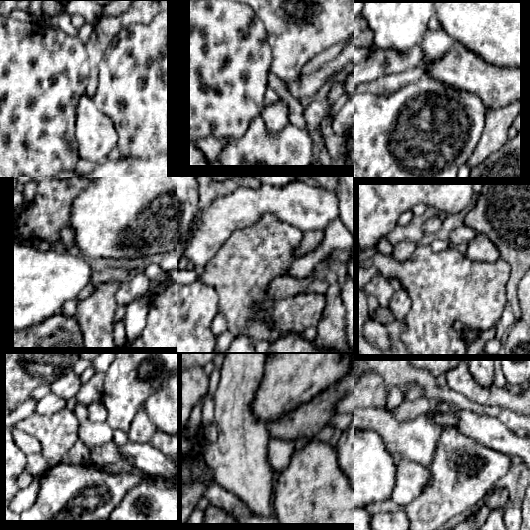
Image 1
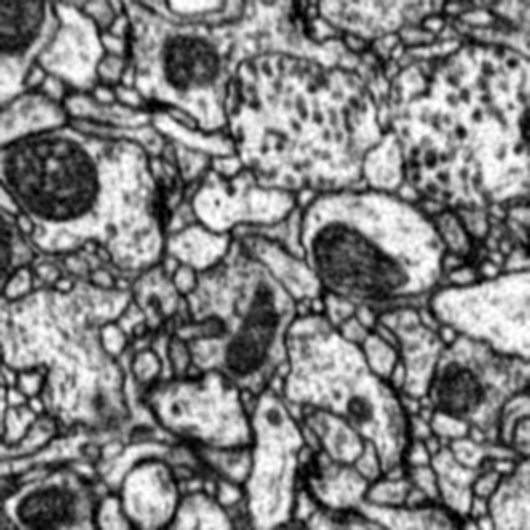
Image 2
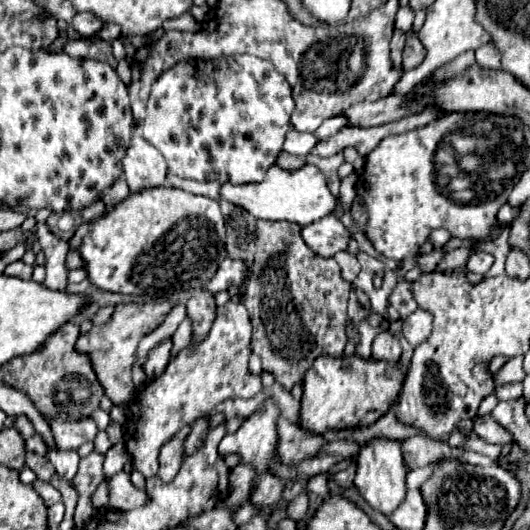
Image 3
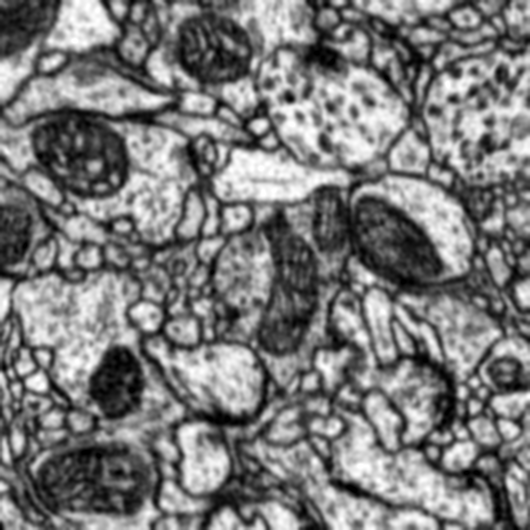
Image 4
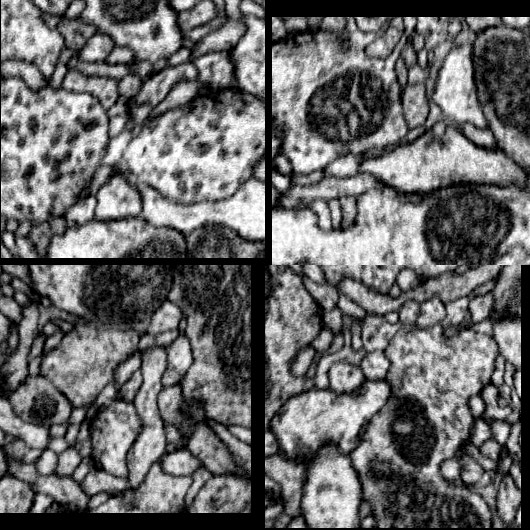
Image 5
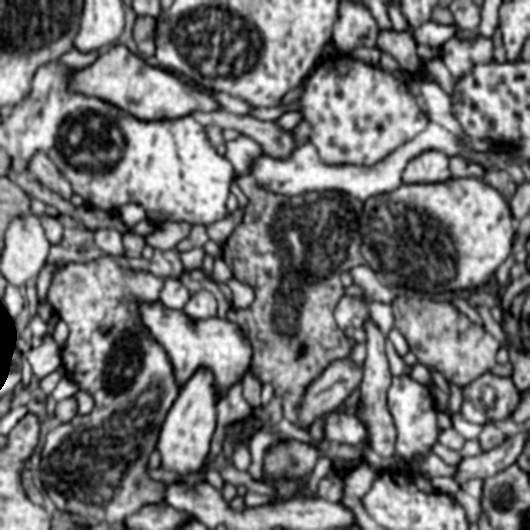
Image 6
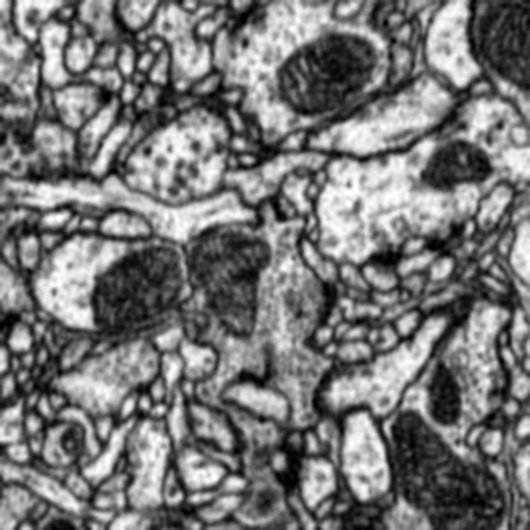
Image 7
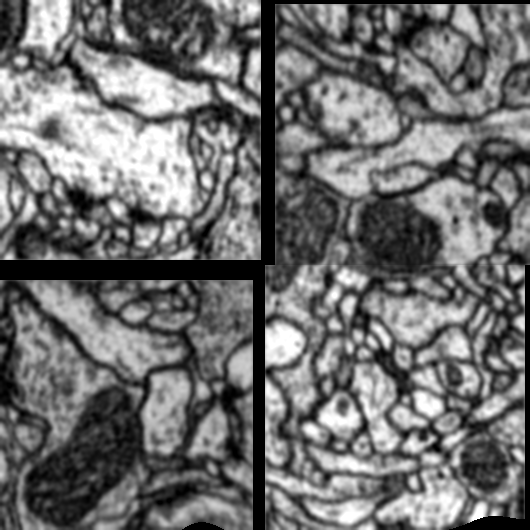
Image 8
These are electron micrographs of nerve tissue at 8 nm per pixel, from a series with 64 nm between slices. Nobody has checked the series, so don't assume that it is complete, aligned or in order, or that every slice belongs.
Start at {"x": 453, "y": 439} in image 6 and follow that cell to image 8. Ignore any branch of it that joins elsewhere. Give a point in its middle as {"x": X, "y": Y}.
{"x": 406, "y": 419}

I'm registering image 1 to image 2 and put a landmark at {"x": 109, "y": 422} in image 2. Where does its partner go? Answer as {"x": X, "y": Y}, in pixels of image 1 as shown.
{"x": 396, "y": 383}

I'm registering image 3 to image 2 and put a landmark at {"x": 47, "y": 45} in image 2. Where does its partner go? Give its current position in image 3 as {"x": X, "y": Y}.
{"x": 474, "y": 19}

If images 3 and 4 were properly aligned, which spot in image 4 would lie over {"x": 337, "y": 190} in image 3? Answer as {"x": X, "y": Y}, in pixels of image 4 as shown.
{"x": 212, "y": 174}

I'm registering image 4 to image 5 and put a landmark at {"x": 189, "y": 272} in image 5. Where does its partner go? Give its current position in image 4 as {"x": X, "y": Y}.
{"x": 341, "y": 235}

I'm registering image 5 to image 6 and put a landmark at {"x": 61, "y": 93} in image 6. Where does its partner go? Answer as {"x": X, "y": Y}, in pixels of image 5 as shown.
{"x": 502, "y": 183}

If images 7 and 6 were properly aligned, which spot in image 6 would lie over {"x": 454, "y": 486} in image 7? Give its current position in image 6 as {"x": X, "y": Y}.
{"x": 102, "y": 452}

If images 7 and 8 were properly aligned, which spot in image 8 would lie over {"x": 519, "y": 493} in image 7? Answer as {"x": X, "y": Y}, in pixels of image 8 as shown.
{"x": 2, "y": 486}

